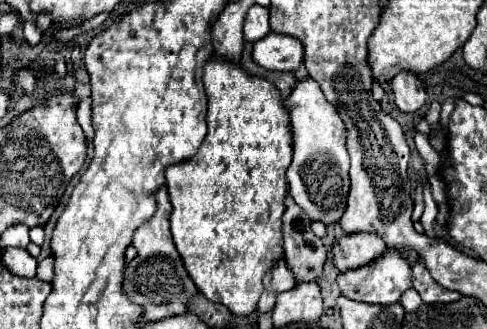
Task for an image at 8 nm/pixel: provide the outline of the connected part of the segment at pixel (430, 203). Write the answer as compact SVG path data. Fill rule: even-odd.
M425 183L423 185L423 201L425 201L425 211L423 211L423 217L421 217L421 223L425 227L425 233L427 235L435 235L433 233L433 221L437 217L437 203L433 201L433 195L431 195L431 185Z

